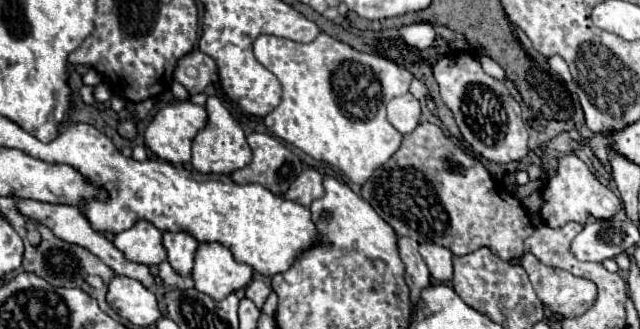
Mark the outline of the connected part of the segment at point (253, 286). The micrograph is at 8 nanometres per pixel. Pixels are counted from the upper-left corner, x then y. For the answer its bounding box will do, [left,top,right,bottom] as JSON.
[245,280,271,308]

